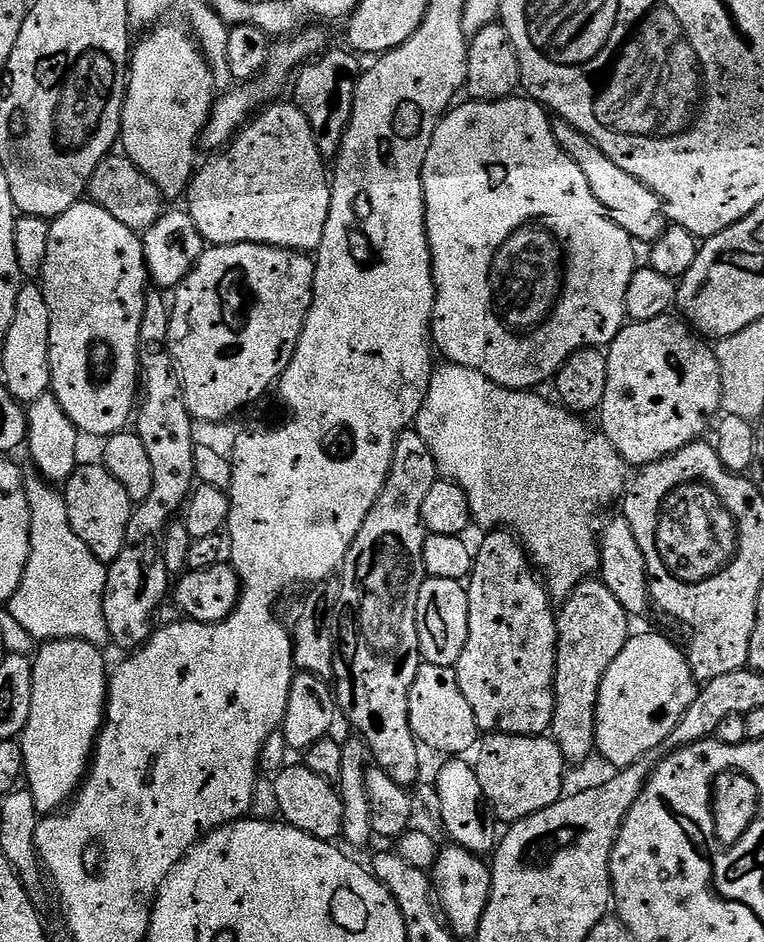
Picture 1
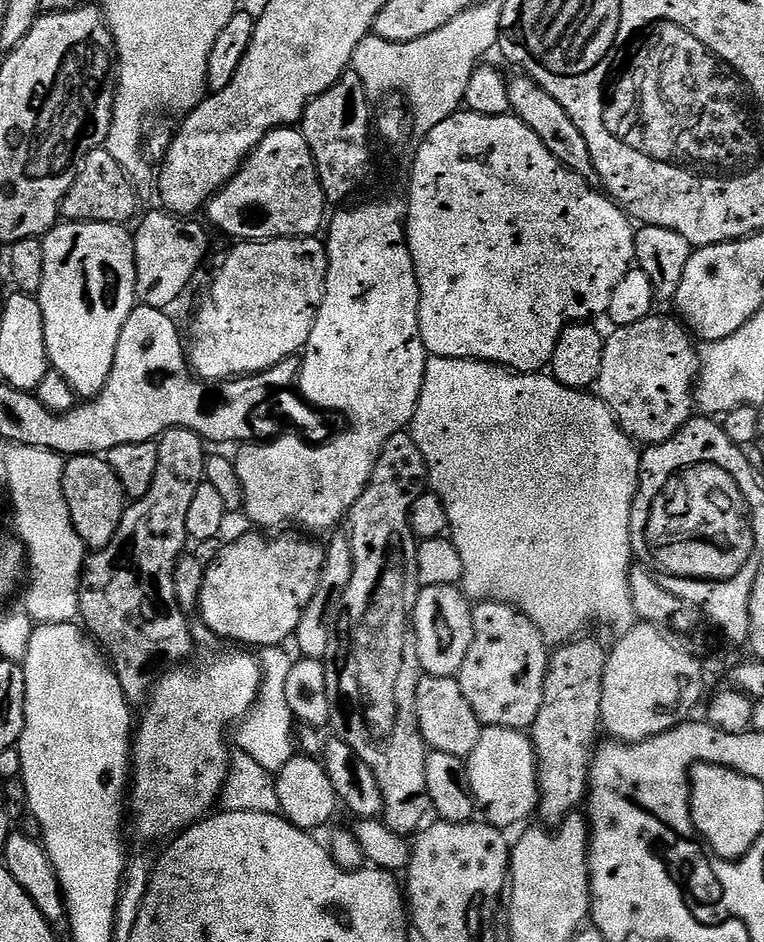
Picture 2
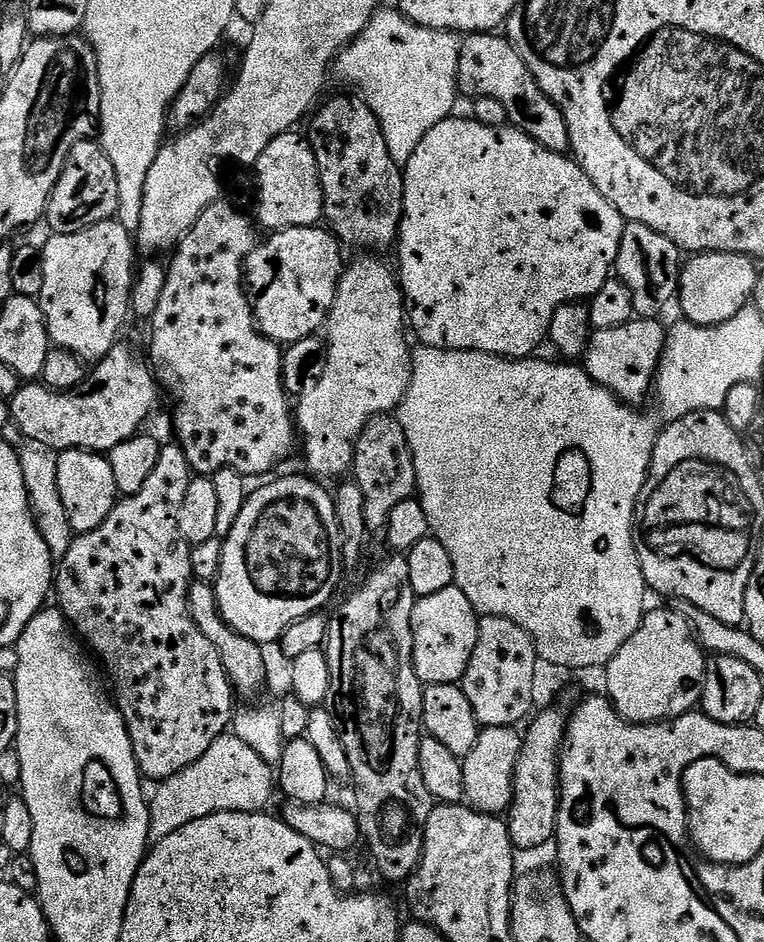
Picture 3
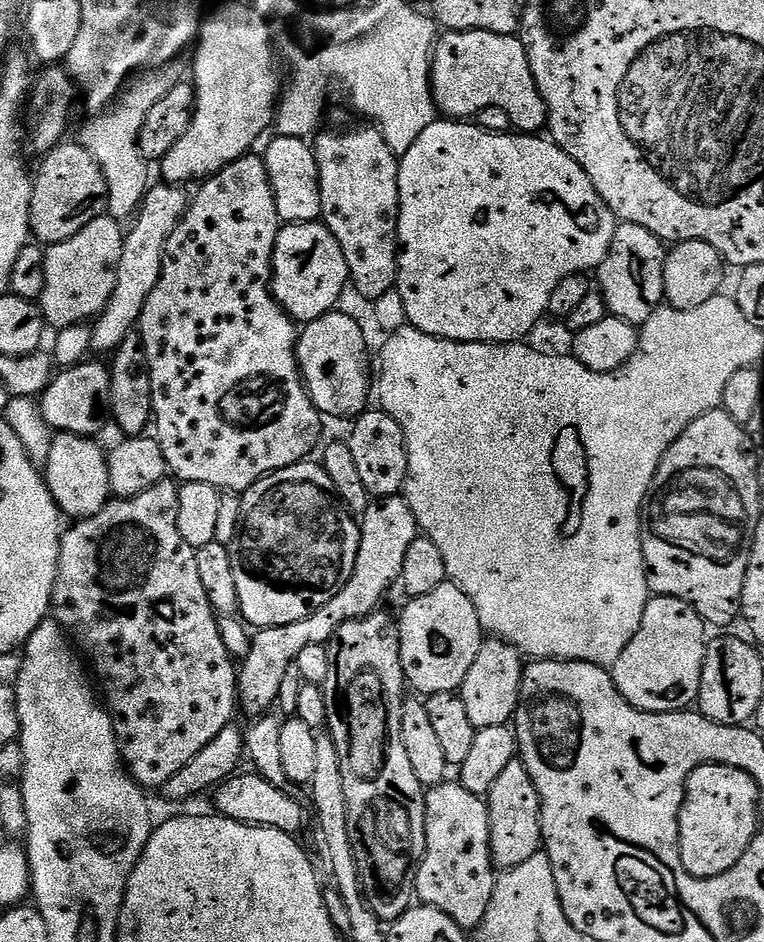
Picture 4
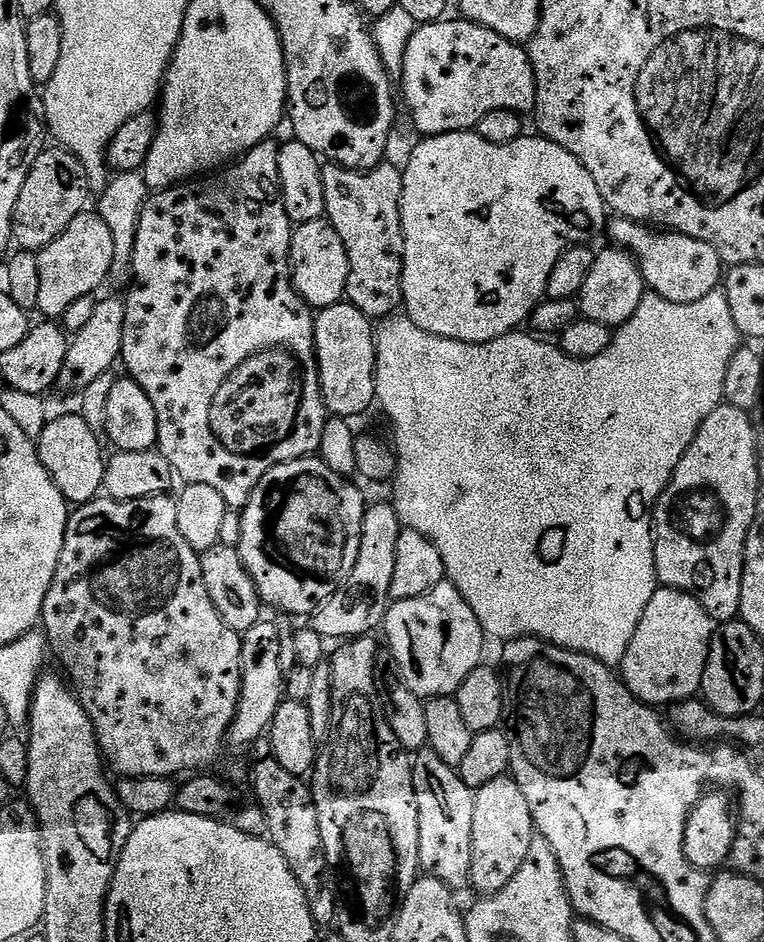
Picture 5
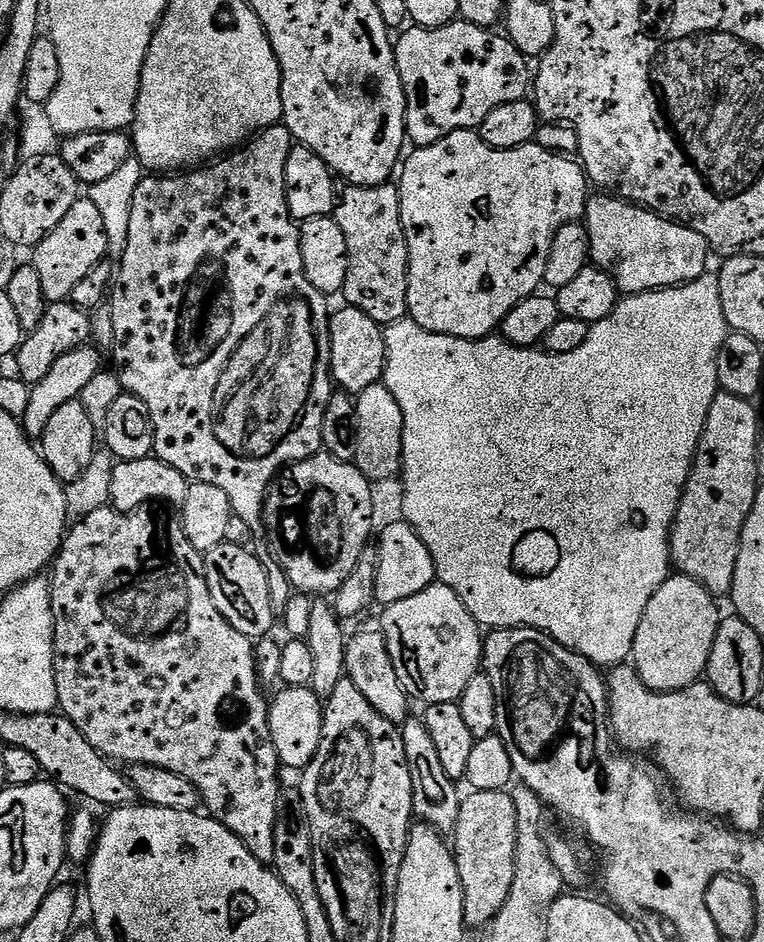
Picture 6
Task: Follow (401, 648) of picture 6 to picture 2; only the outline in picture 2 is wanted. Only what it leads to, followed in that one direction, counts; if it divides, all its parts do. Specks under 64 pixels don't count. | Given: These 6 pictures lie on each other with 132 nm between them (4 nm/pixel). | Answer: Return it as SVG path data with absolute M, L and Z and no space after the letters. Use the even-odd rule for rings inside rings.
M430 586L421 587L420 596L416 599L416 614L414 623L416 626L416 645L418 646L418 658L420 667L430 676L456 676L459 673L462 662L466 662L466 650L470 650L470 642L474 634L472 625L473 605L463 591L456 586Z

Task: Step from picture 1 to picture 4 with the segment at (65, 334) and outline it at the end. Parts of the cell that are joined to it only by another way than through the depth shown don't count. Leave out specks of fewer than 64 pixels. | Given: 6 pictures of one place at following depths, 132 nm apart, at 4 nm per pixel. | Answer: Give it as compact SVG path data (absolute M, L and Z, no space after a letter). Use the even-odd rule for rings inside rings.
M111 214L96 216L78 234L51 245L44 253L46 286L38 301L44 319L53 329L91 321L103 312L116 285L118 262L124 249L125 229Z

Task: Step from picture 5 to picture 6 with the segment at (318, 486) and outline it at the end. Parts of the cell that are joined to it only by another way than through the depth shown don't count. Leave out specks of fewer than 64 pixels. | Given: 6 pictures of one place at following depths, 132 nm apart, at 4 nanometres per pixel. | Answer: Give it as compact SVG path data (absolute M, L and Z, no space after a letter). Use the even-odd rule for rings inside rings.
M323 450L296 464L289 464L272 481L268 497L264 499L266 543L297 593L313 598L328 594L324 592L335 594L346 578L354 574L358 558L362 558L364 549L369 547L374 536L371 488L372 484L357 470L355 463L329 456Z

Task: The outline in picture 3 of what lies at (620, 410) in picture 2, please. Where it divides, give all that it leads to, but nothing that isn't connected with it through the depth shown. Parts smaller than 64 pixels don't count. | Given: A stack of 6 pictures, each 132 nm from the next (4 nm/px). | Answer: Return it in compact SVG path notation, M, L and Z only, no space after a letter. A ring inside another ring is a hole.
M633 318L622 326L610 326L609 328L598 328L593 331L592 337L588 340L588 349L582 357L584 371L594 378L606 390L610 390L623 404L629 406L640 406L644 395L654 388L656 371L660 368L660 359L664 353L664 344L668 340L666 328L660 325L661 321L656 318Z

